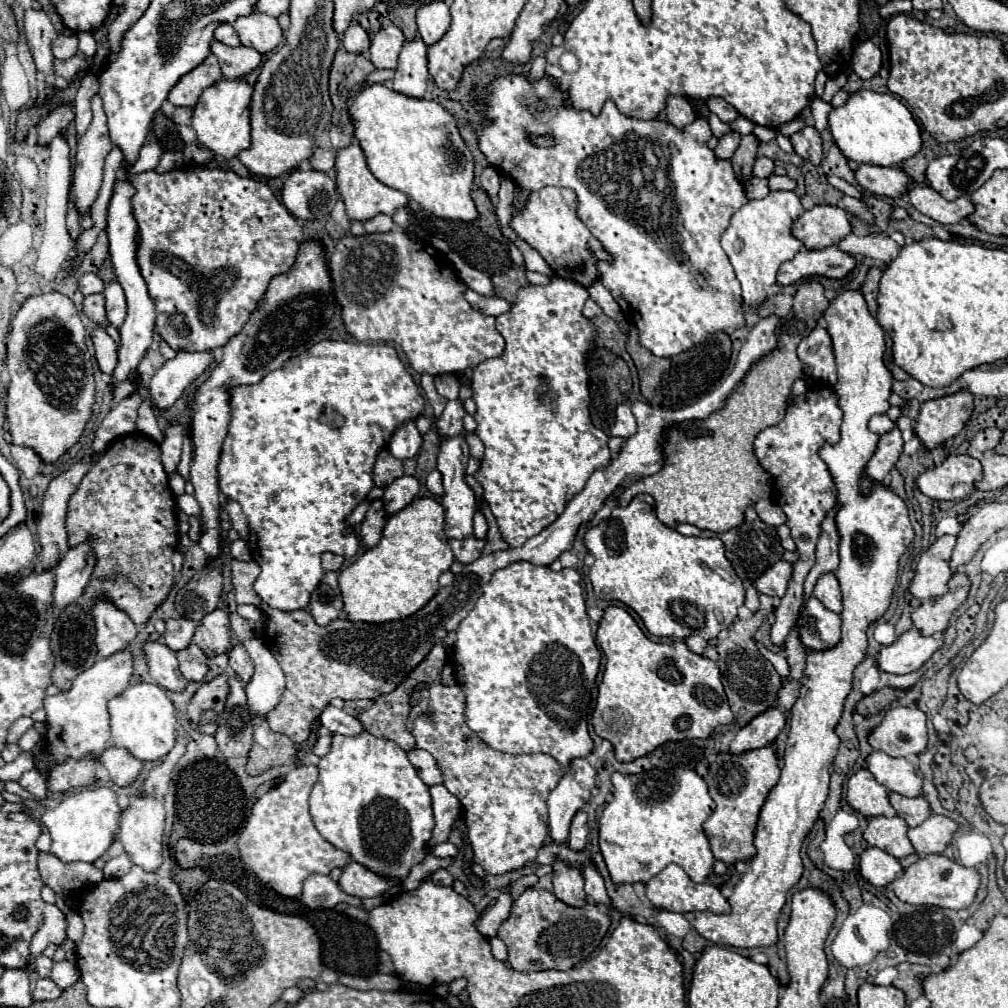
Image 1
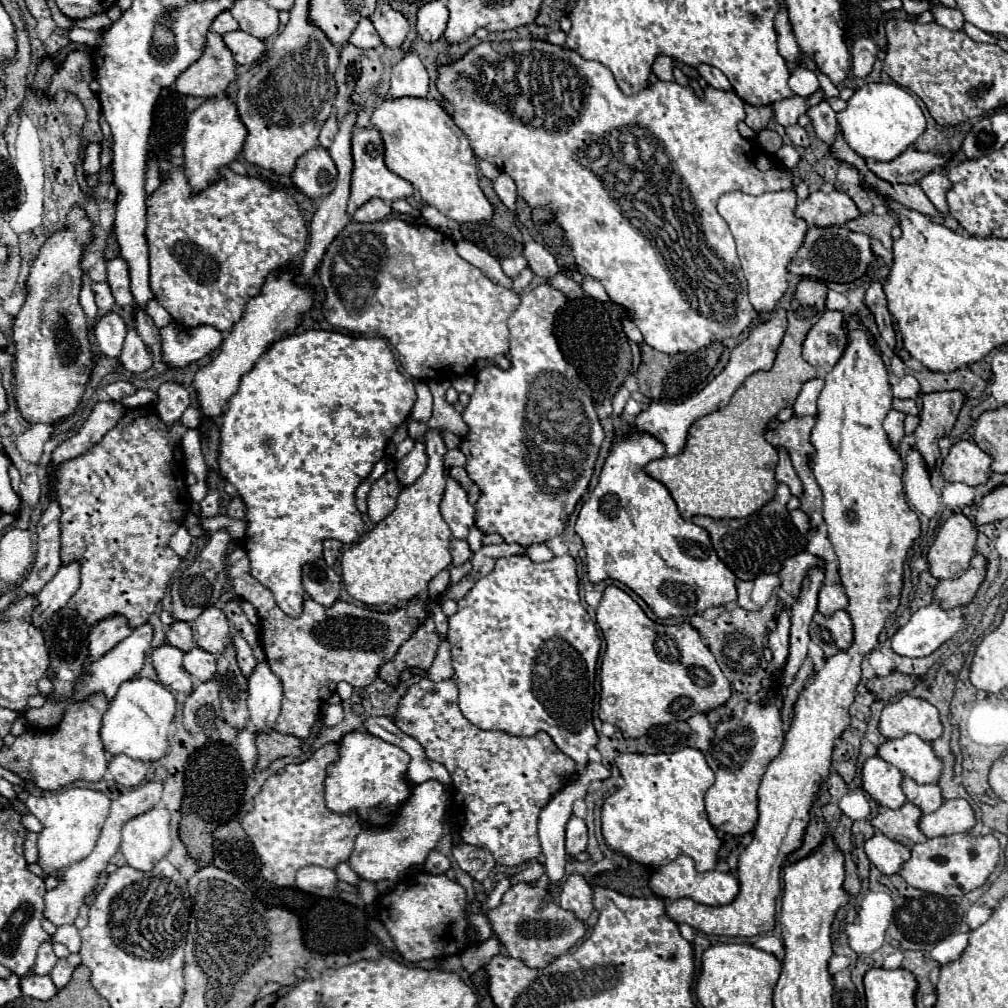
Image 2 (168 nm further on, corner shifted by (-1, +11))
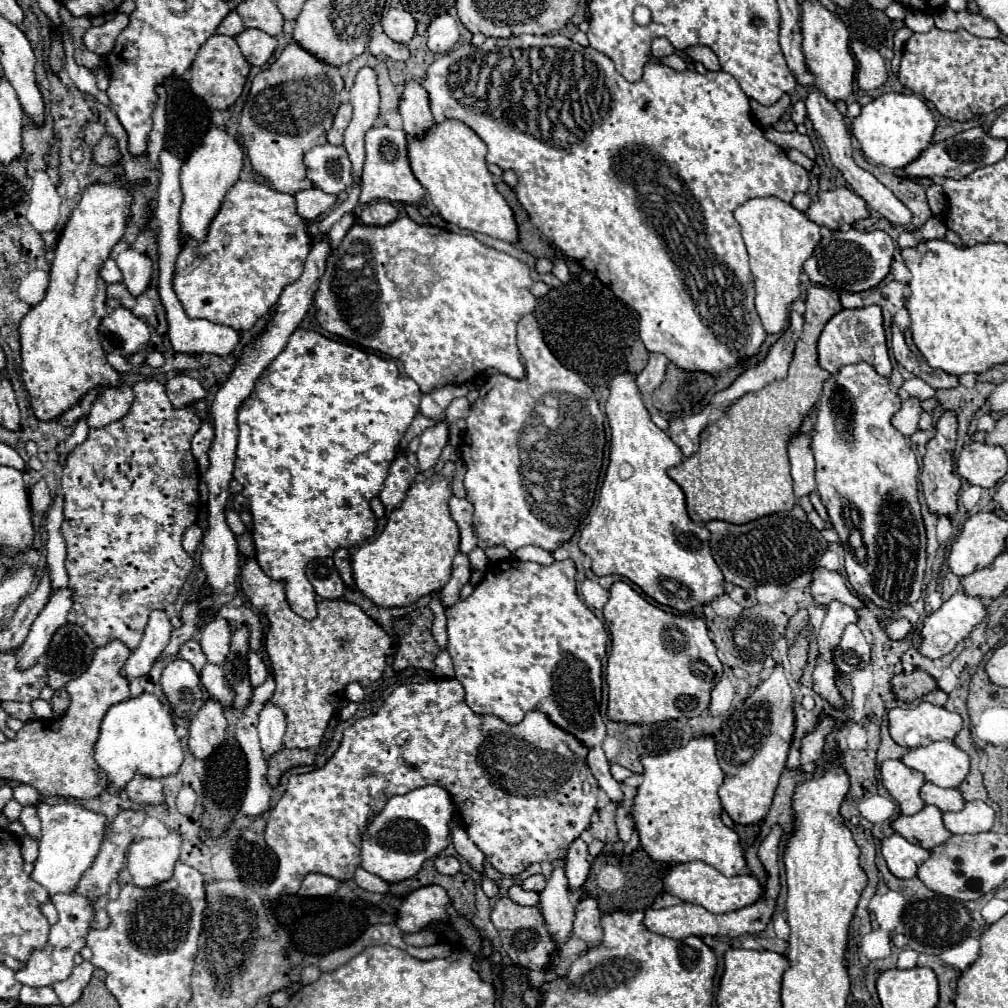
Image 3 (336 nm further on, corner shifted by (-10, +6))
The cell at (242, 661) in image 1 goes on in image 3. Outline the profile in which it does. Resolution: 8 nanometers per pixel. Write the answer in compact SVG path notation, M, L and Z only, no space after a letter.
M254 651L248 653L248 675L250 675L250 683L254 687L262 685L266 681L266 675L268 675L268 667L266 663L262 661L262 657Z

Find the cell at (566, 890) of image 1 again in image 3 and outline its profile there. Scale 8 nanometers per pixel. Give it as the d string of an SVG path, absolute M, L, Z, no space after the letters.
M592 897L582 899L576 905L576 919L574 919L574 935L584 939L588 947L594 947L600 943L602 937L602 925L600 925L600 909L598 901Z

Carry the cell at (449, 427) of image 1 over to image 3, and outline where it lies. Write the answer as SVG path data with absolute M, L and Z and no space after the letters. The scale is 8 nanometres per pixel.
M446 461L444 467L430 475L424 483L414 483L402 503L400 509L390 513L388 523L378 539L364 543L352 555L352 575L356 587L362 591L378 607L408 607L414 605L420 597L440 591L452 573L452 559L458 553L458 527L448 511L448 499L452 497L452 477L454 477L454 463Z

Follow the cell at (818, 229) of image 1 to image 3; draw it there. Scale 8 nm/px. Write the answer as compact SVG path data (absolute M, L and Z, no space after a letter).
M838 187L834 191L824 191L806 211L808 219L820 227L840 229L842 225L854 225L856 221L866 219L870 213L866 209L866 201L854 195L846 187Z

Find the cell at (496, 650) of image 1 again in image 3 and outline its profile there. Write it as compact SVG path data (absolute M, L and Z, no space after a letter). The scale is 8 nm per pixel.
M504 559L488 565L484 579L472 595L446 609L448 617L448 653L454 661L456 679L464 685L466 705L478 715L496 715L508 725L518 725L528 711L544 713L554 725L574 735L586 749L586 763L598 785L614 803L622 801L620 783L610 775L610 763L604 757L602 741L606 727L600 717L602 701L602 657L606 655L608 633L602 621L580 601L576 593L576 565L572 559L554 561L550 567Z

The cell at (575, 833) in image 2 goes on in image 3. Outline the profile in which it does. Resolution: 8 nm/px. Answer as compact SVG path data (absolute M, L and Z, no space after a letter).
M578 837L566 853L566 877L570 889L578 889L584 885L590 873L590 863L588 863L588 845Z

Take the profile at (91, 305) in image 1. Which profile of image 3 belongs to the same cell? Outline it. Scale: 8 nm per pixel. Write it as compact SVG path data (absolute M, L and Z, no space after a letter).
M122 283L108 285L108 289L106 289L106 305L108 305L108 309L116 309L116 307L132 309L134 303L136 303L136 299L128 293L128 289L124 289Z

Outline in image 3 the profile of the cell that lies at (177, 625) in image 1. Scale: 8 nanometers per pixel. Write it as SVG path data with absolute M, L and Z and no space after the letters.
M190 639L190 641L186 641L186 643L182 645L182 649L180 649L180 659L186 659L188 663L192 663L192 667L194 667L196 671L200 671L200 669L204 667L204 663L206 663L206 655L202 653L200 643L198 643L196 639Z

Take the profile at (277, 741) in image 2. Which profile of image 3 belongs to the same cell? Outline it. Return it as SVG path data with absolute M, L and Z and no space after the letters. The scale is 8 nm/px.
M282 747L278 753L274 753L268 759L268 783L276 787L286 769L298 767L298 765L312 765L312 763L314 763L314 751Z

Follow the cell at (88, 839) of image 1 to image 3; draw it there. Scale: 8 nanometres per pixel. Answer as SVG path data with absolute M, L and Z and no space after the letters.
M40 801L36 809L42 821L42 837L40 837L40 853L34 863L32 879L40 883L50 895L70 893L74 891L82 873L94 863L96 855L100 853L104 827L106 827L106 815L90 811L70 801L62 801L58 805L48 805Z

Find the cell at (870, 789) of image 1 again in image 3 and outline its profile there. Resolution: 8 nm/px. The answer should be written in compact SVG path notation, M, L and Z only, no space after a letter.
M884 761L880 767L882 785L900 805L902 815L914 815L924 807L918 791L924 785L924 775L908 769L902 761Z

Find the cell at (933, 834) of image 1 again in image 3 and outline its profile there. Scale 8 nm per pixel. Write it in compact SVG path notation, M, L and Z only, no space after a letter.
M970 801L958 813L944 813L944 827L952 835L968 835L990 831L994 823L994 811L984 801Z

